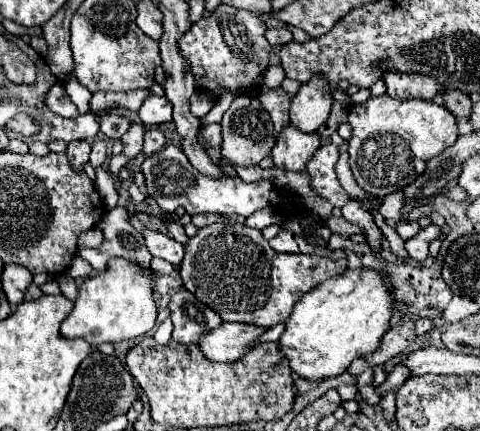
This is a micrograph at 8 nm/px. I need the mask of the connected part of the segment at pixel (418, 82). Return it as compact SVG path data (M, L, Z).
M384 73L382 81L388 87L388 95L398 101L408 99L422 99L422 101L434 101L434 97L444 95L446 87L438 85L432 77L418 75L418 73Z

